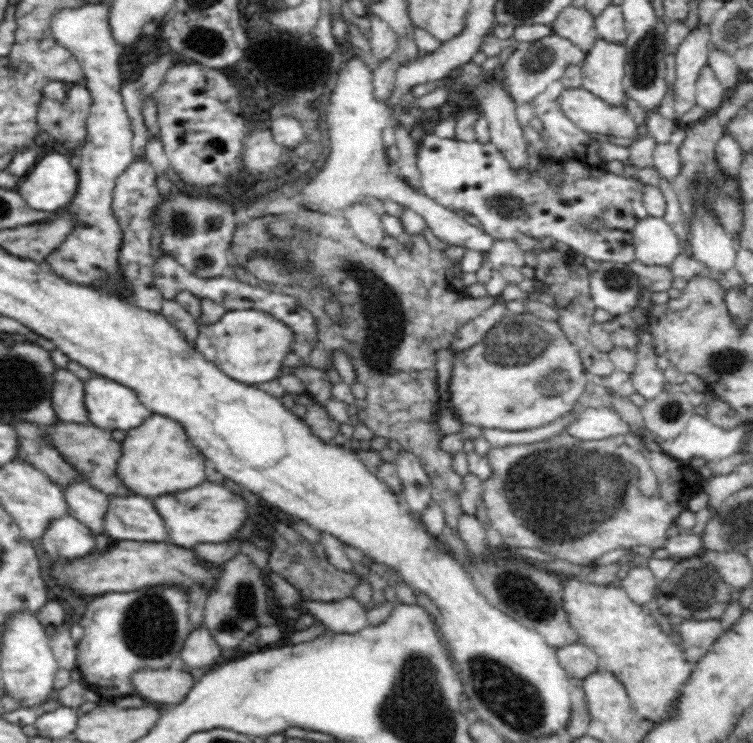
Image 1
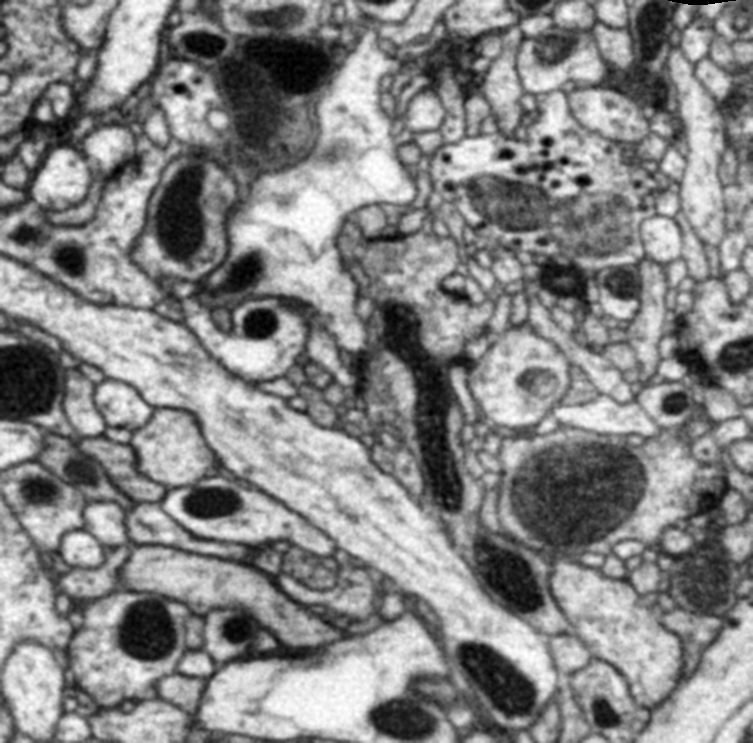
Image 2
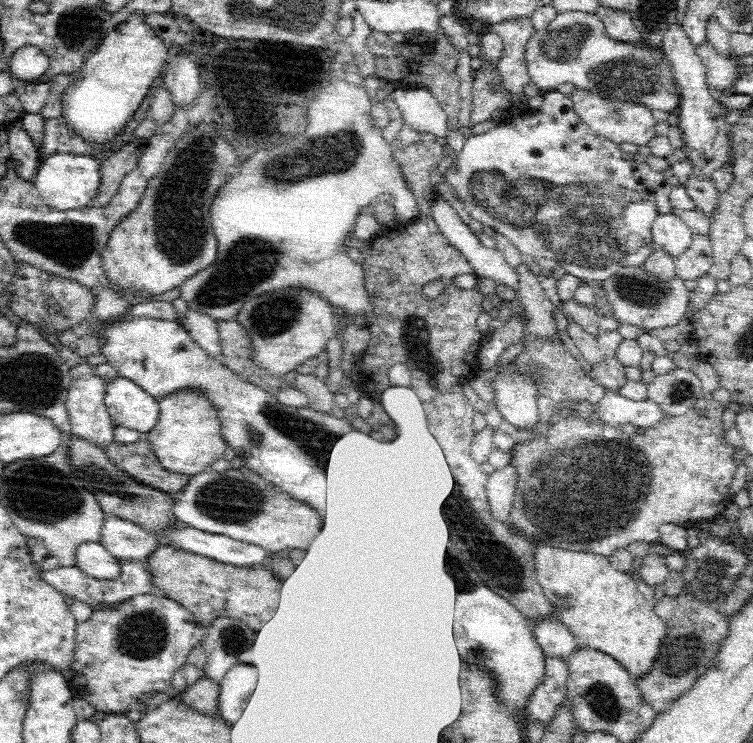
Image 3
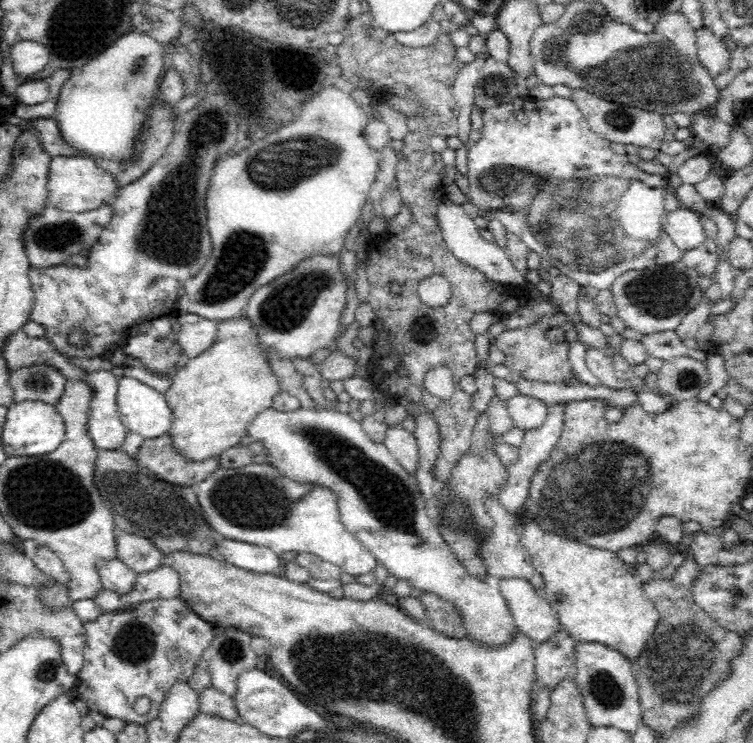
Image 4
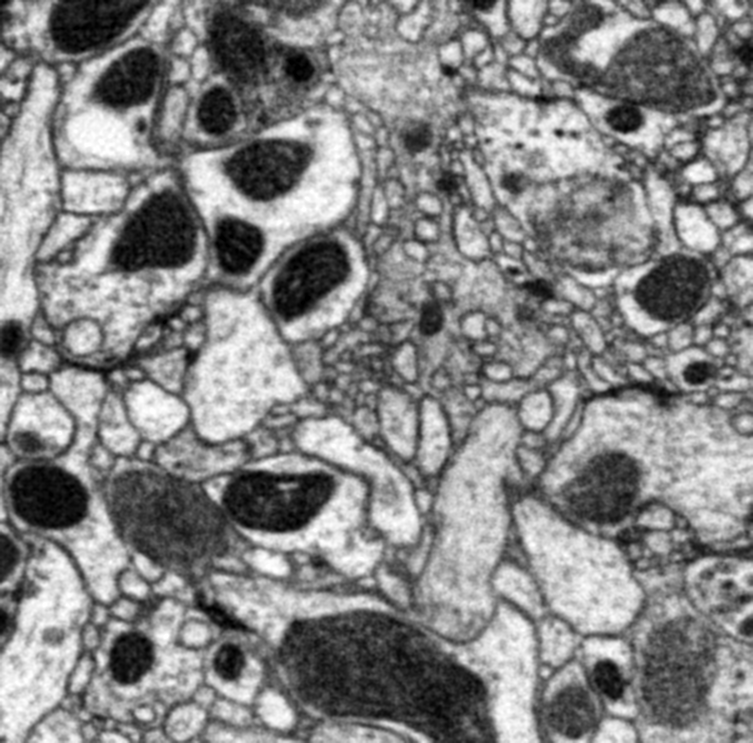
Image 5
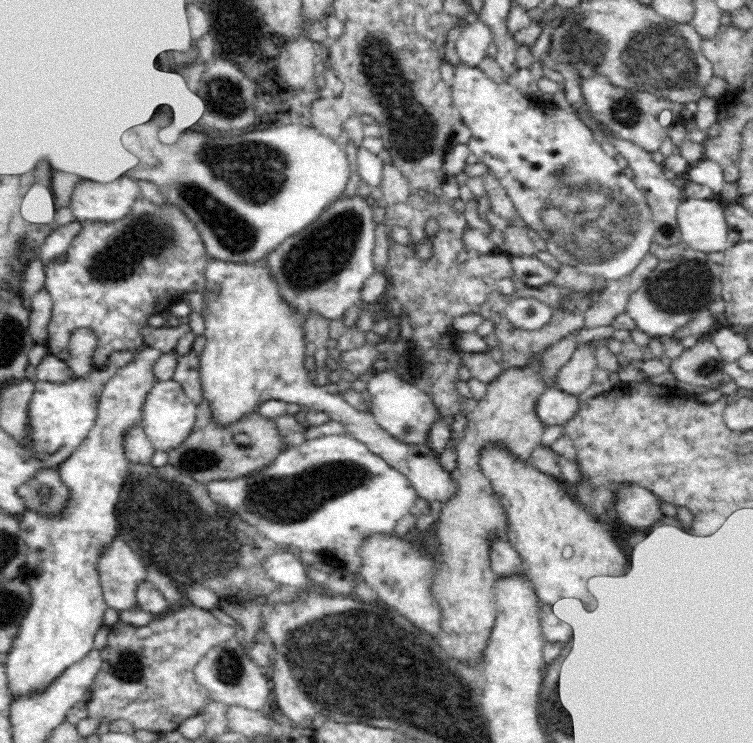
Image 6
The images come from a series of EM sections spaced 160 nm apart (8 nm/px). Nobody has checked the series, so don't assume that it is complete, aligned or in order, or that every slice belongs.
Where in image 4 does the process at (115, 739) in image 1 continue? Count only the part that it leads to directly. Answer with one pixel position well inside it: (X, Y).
(222, 741)

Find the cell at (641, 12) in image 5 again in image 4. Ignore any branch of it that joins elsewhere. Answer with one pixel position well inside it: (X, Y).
(620, 5)

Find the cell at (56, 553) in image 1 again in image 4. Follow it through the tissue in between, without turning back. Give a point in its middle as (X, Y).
(115, 576)

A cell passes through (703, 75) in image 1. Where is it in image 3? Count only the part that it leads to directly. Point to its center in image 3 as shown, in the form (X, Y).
(722, 73)

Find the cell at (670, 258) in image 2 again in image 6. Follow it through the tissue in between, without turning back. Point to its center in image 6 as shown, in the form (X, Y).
(702, 222)

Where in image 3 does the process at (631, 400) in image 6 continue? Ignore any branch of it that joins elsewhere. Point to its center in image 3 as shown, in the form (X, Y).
(584, 487)

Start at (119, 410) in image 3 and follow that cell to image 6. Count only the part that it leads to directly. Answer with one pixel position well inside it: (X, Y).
(168, 417)

